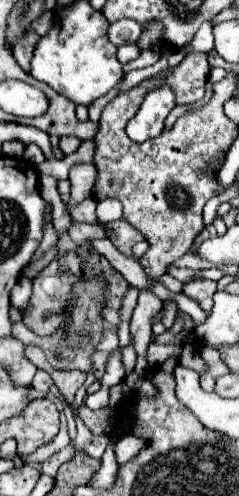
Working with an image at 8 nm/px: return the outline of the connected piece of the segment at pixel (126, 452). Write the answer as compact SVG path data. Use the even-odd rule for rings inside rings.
M127 433L123 439L119 439L119 443L115 445L115 455L117 455L117 463L123 465L127 461L131 461L131 457L135 457L147 443L133 435L133 433Z

